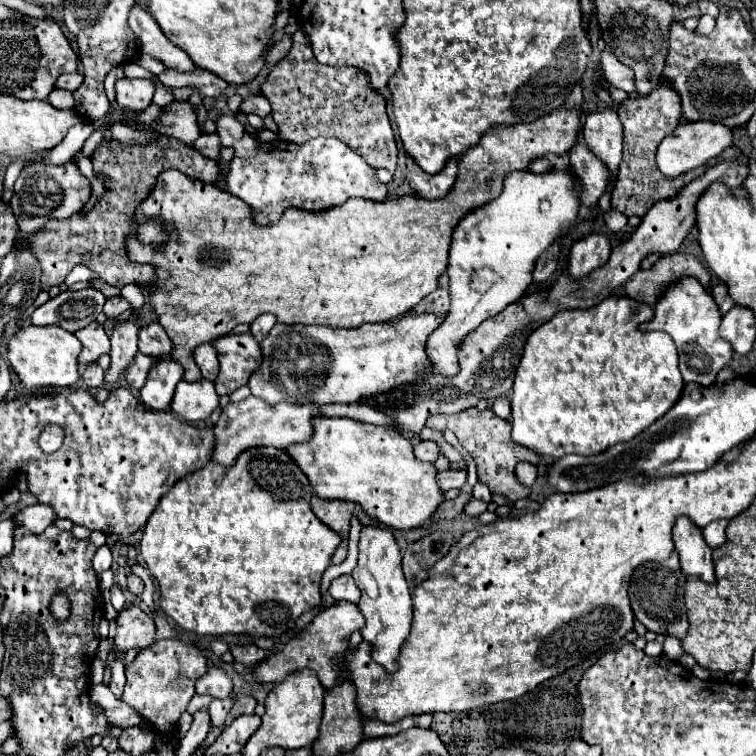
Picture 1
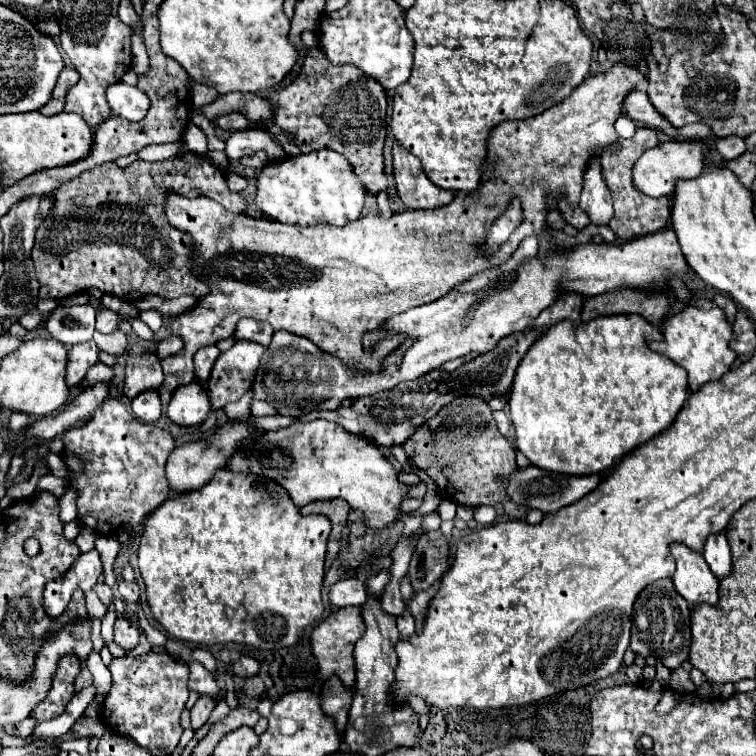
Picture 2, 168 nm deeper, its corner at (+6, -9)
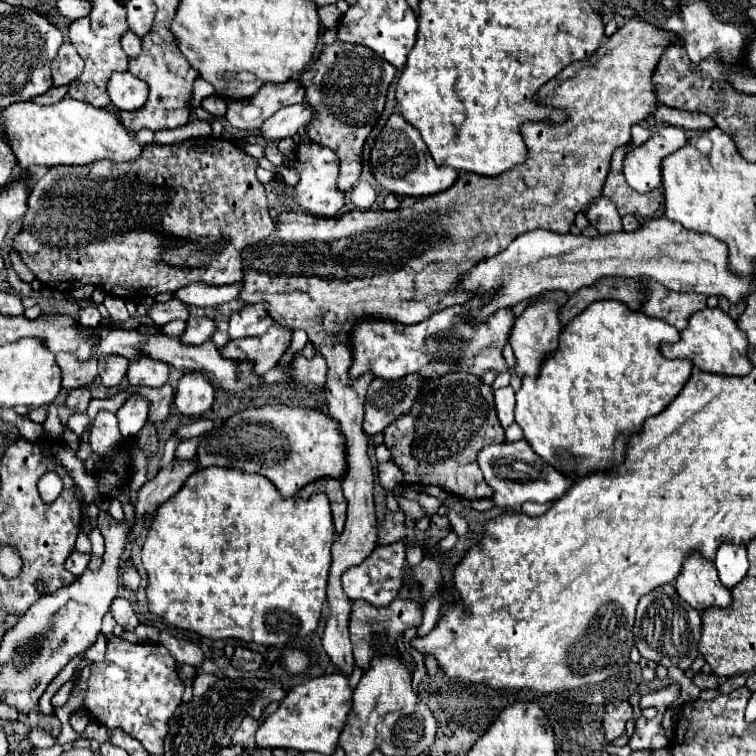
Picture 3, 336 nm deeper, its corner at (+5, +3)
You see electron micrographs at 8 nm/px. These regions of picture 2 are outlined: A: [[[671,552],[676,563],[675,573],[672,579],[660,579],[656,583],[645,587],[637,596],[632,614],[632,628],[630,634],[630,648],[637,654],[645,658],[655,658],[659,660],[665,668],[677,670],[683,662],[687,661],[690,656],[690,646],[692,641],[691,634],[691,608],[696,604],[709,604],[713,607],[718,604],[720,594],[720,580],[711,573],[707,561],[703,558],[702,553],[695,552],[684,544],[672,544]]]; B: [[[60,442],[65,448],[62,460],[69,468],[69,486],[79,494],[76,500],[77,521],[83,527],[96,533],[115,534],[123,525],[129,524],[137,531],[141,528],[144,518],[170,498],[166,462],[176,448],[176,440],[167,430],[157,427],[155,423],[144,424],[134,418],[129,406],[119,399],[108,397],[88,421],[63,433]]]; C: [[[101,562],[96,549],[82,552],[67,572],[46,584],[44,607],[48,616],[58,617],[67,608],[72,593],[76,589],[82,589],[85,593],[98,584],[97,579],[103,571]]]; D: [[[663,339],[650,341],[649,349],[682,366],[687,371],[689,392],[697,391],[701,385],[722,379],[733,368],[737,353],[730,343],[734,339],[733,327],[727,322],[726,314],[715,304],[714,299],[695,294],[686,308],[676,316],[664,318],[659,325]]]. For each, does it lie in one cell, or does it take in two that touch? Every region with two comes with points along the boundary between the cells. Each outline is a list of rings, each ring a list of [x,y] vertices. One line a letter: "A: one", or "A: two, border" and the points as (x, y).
A: two, border (672, 579), (671, 582), (674, 589), (691, 607)
B: one
C: one
D: one

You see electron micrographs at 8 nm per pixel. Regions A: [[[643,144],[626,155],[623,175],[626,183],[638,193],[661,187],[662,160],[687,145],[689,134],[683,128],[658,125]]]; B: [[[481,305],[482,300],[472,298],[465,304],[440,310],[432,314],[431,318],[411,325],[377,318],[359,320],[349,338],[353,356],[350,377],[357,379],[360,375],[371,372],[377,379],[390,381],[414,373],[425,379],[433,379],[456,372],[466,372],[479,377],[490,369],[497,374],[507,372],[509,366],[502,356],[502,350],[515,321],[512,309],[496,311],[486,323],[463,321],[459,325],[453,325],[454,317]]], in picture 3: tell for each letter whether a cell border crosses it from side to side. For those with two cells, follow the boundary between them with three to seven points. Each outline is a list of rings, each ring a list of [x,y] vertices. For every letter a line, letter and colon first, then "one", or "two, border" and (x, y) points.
A: one
B: one

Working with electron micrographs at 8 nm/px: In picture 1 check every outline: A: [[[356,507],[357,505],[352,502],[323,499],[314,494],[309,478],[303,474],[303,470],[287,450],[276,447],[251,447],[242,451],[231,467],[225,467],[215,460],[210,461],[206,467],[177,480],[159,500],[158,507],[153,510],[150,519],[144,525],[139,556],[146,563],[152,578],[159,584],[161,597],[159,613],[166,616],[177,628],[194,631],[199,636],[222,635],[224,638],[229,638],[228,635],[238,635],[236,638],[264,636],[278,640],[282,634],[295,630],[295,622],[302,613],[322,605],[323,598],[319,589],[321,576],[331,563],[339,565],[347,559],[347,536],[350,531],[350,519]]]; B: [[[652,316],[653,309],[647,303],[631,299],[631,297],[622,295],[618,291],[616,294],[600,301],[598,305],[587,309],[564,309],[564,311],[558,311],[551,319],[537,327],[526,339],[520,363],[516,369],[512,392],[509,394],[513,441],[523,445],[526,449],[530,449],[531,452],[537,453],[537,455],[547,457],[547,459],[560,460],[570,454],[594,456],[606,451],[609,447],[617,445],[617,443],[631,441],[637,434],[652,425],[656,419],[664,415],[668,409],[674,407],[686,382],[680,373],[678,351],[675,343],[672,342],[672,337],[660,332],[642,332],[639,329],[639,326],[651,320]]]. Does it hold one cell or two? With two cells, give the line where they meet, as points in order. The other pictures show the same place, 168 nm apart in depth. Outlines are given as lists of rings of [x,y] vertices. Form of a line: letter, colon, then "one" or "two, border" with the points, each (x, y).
A: two, border (314, 494), (309, 501), (312, 512), (339, 538), (331, 557), (332, 562)
B: one

